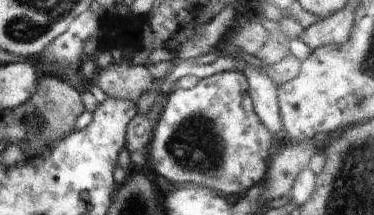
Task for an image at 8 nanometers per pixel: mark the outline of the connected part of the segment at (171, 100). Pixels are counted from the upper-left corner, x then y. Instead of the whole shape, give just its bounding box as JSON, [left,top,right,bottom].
[147,70,277,197]

